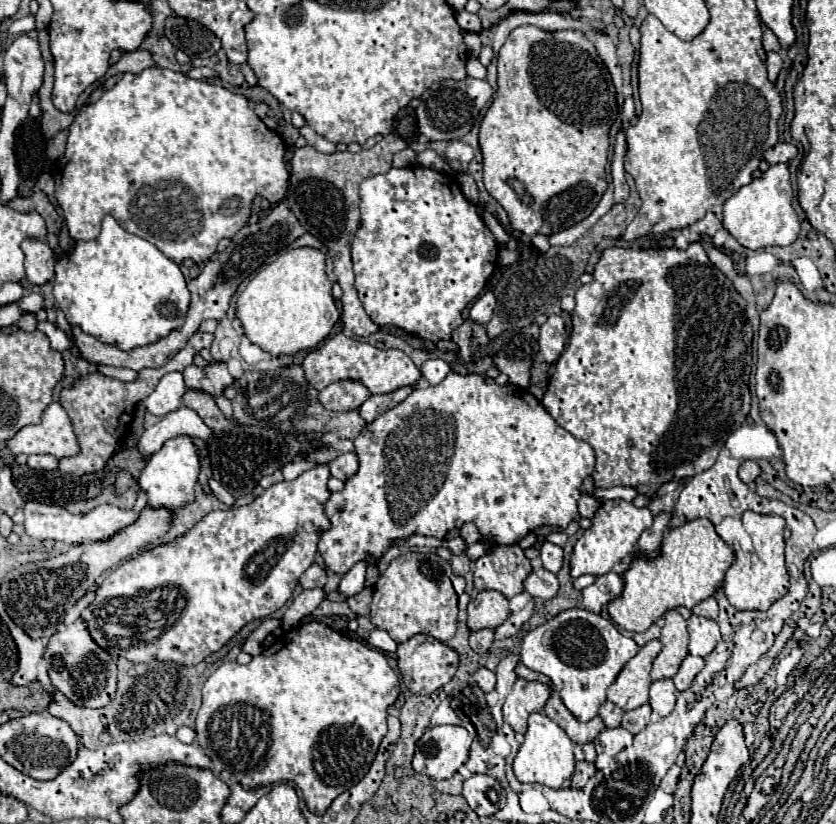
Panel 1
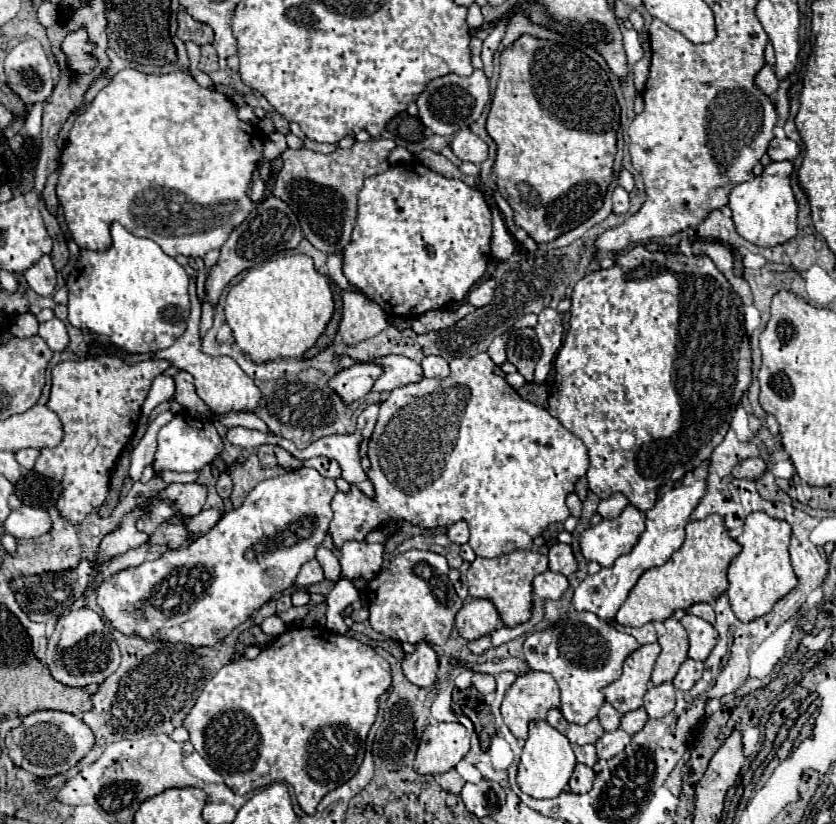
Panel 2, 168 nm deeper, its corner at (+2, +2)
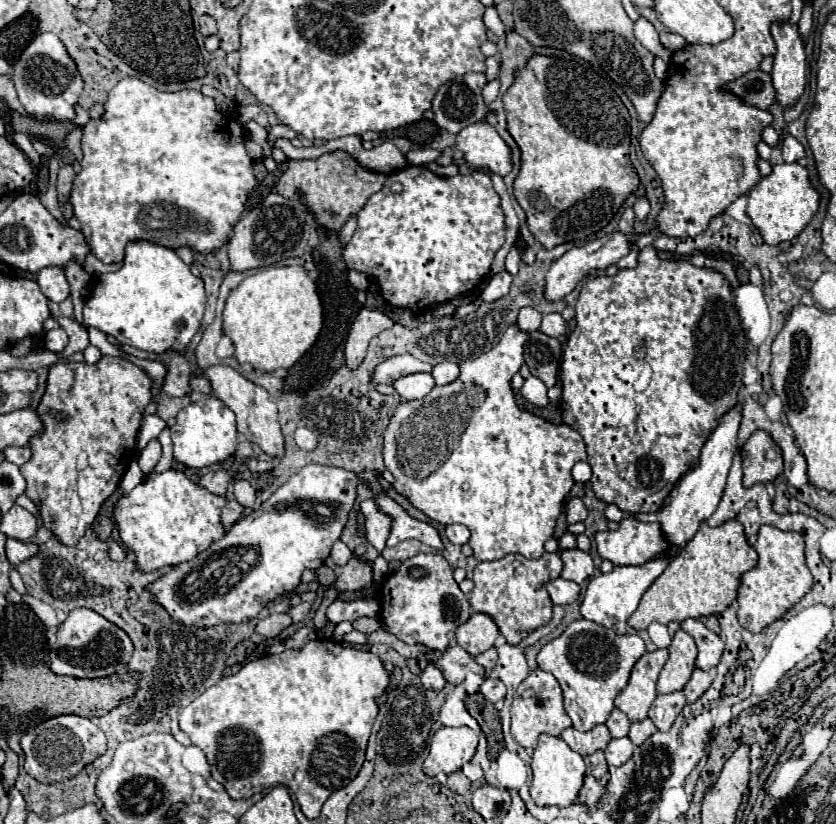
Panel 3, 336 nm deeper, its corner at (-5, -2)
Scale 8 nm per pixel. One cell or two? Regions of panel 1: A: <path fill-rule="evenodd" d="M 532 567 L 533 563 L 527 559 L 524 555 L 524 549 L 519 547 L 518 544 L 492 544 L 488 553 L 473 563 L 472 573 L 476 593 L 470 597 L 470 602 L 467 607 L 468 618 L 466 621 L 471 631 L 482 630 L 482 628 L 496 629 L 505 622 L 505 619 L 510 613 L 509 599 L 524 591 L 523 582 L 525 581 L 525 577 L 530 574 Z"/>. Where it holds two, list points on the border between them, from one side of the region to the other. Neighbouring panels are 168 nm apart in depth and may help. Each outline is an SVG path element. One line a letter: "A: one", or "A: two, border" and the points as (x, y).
A: two, border (476, 591), (489, 588), (497, 589), (508, 599)

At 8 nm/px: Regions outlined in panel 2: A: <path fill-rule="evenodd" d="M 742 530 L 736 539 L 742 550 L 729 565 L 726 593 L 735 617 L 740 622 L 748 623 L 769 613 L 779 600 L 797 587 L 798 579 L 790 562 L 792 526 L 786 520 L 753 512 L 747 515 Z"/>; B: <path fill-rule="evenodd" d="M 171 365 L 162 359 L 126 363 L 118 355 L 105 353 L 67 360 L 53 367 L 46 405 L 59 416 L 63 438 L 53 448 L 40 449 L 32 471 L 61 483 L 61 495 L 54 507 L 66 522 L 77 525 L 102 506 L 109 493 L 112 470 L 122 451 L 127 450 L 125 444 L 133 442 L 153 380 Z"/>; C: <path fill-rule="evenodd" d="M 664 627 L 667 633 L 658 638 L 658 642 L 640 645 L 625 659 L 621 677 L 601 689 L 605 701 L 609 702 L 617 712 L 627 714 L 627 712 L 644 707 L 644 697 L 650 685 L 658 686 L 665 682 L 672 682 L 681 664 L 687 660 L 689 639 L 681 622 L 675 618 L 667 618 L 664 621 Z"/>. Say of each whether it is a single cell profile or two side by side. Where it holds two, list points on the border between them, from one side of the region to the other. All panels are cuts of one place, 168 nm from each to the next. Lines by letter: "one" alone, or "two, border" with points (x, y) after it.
A: one
B: one
C: two, border (658, 642), (660, 651), (652, 667), (649, 679), (651, 683)

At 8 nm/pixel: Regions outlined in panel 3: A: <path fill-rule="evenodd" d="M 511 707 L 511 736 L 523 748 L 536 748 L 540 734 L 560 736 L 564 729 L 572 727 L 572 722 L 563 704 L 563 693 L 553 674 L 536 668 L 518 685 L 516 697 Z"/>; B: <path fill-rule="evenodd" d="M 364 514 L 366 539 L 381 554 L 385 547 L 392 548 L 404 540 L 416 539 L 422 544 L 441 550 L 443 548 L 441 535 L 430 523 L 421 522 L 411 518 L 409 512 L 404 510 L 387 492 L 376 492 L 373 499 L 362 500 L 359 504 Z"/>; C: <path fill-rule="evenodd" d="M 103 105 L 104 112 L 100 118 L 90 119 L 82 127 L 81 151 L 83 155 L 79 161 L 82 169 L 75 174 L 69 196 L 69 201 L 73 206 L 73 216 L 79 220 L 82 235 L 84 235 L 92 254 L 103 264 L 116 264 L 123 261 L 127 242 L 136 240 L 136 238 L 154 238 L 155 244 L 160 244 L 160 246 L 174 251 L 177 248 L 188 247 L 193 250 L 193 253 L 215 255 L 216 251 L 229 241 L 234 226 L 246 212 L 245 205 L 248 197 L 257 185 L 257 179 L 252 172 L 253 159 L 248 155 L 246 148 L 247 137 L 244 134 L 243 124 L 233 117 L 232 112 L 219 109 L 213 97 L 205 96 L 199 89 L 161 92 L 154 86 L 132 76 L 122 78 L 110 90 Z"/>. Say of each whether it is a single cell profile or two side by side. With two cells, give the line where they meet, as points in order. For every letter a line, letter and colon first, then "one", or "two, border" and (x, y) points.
A: one
B: two, border (373, 499), (375, 505), (391, 520), (385, 546)
C: one

